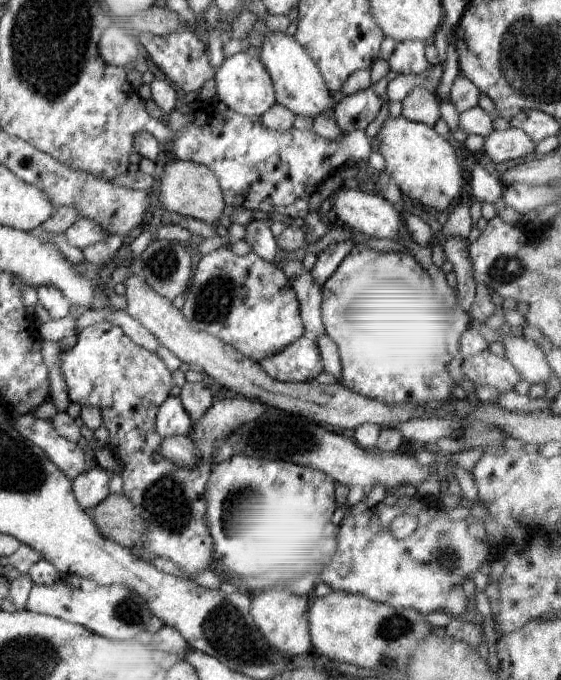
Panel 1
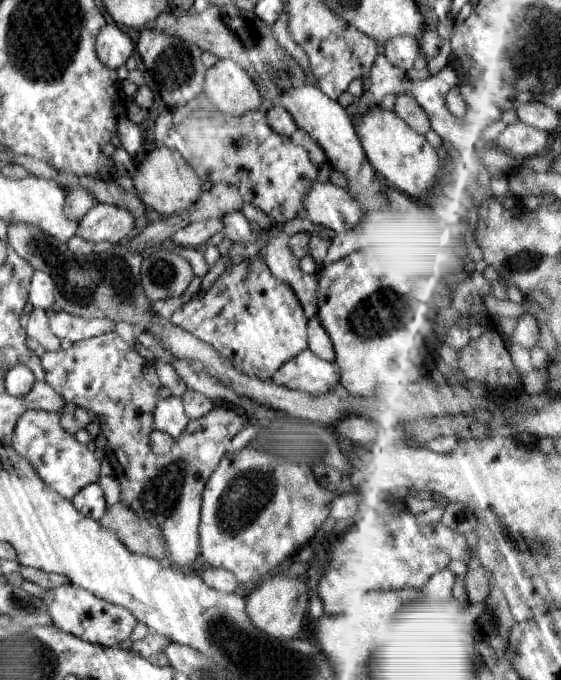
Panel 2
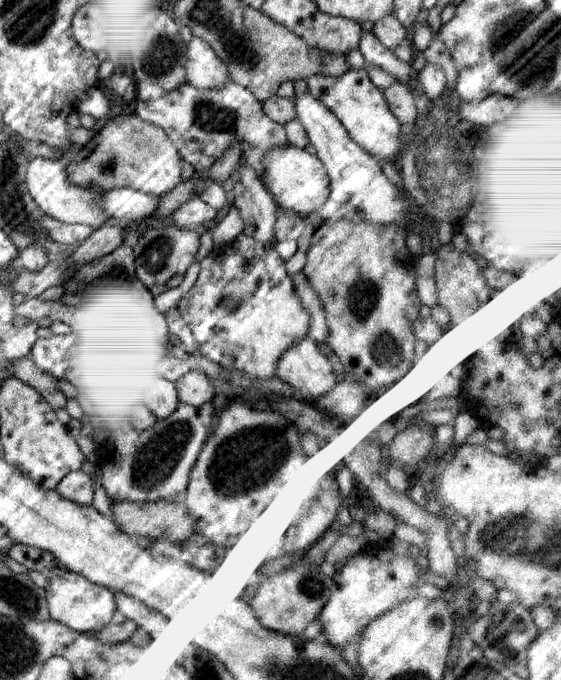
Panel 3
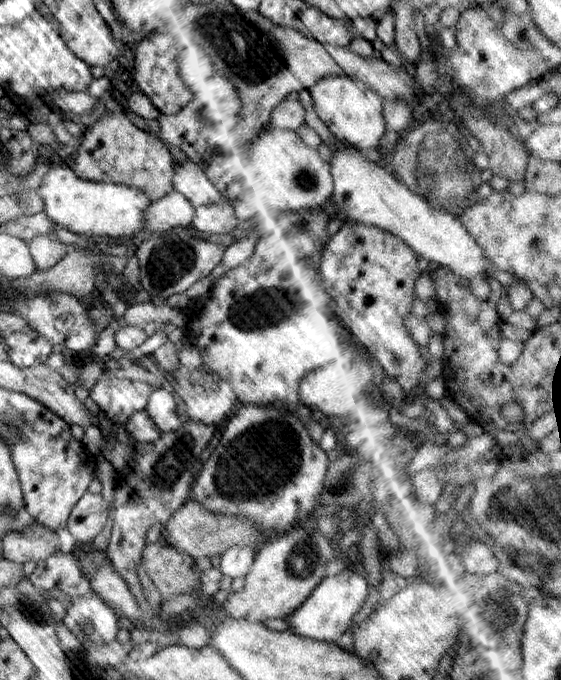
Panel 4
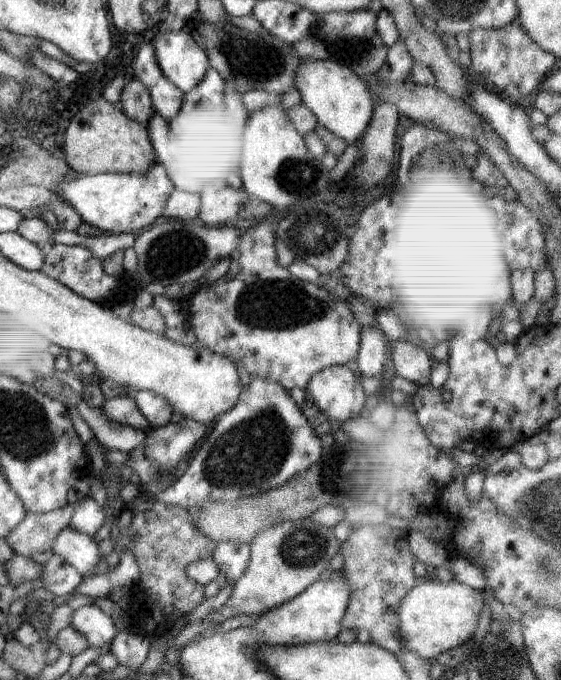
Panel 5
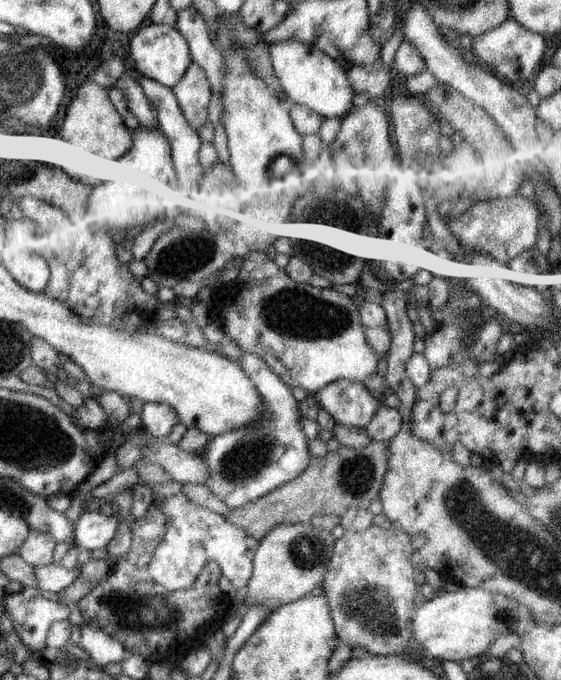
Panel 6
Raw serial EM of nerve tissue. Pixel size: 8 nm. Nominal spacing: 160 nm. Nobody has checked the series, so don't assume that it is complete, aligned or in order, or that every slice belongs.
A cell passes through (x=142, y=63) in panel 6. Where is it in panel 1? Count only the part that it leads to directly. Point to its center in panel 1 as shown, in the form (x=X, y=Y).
(x=243, y=83)

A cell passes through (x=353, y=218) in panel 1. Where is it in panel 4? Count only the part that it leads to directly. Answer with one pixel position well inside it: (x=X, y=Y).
(x=291, y=177)

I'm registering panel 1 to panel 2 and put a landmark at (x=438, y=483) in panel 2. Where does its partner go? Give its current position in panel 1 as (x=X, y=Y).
(x=437, y=489)

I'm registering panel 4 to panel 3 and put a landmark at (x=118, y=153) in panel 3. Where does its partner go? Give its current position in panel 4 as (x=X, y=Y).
(x=129, y=167)

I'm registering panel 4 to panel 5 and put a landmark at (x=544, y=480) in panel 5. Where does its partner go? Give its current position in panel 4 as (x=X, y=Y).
(x=541, y=474)

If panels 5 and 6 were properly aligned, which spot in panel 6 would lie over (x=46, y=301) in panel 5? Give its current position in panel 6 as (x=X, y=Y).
(x=48, y=316)

